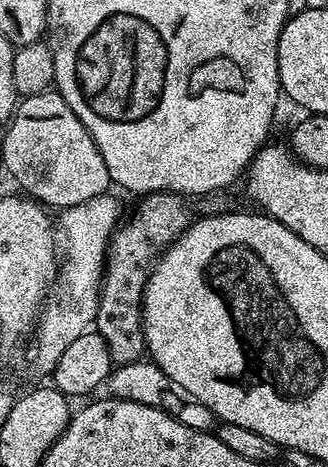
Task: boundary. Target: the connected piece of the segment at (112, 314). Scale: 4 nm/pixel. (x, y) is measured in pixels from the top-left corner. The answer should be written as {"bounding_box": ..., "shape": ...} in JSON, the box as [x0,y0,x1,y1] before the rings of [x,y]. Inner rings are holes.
{"bounding_box":[96,193,192,365],"shape":[[[147,193],[139,201],[142,202],[135,207],[134,214],[121,222],[112,238],[99,295],[96,331],[108,343],[114,365],[127,365],[146,353],[142,334],[142,292],[147,276],[166,246],[172,244],[192,221],[182,202],[185,200],[179,194]]]}

